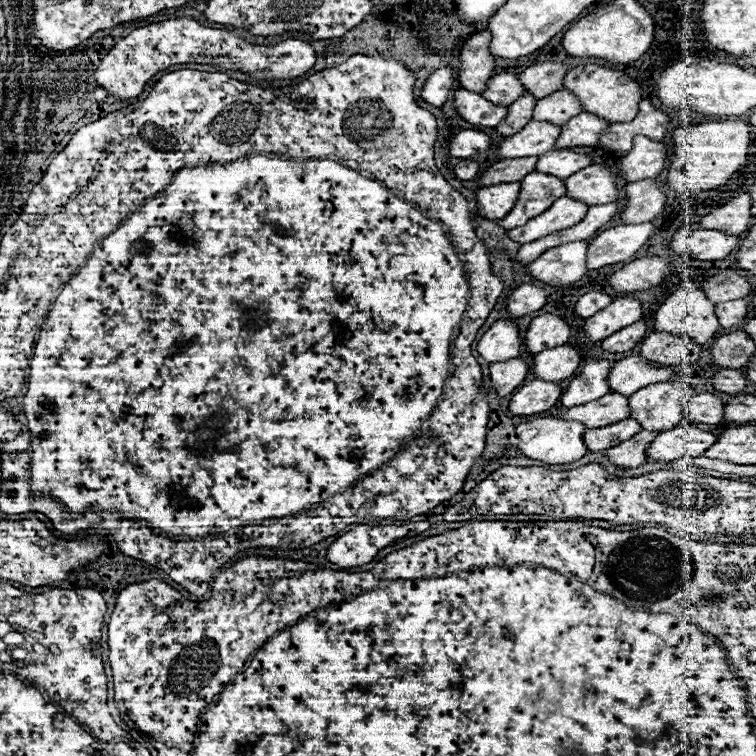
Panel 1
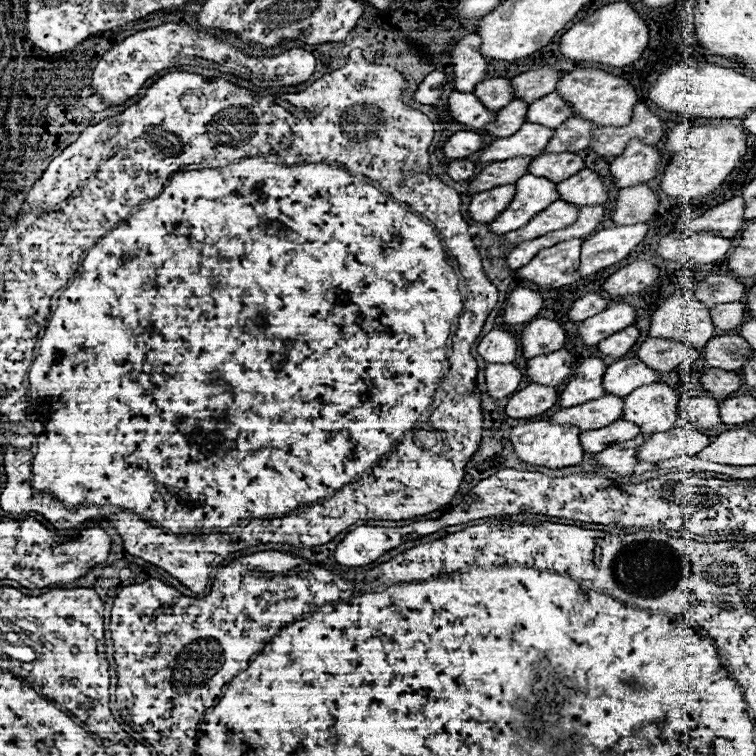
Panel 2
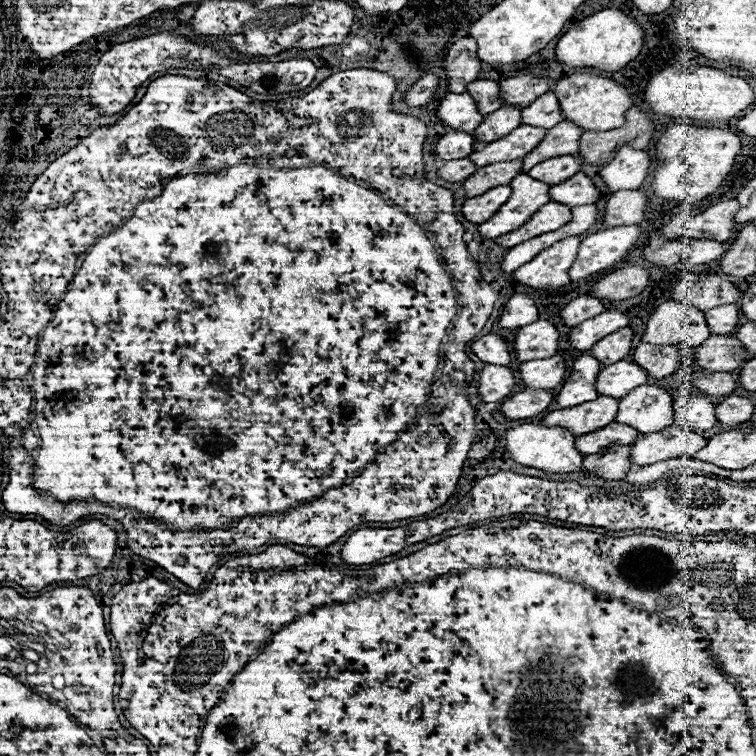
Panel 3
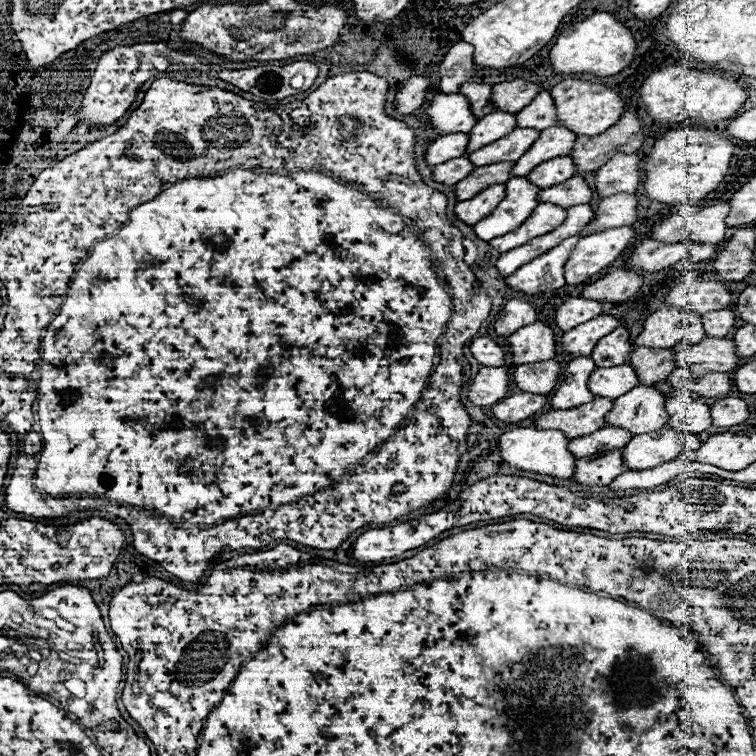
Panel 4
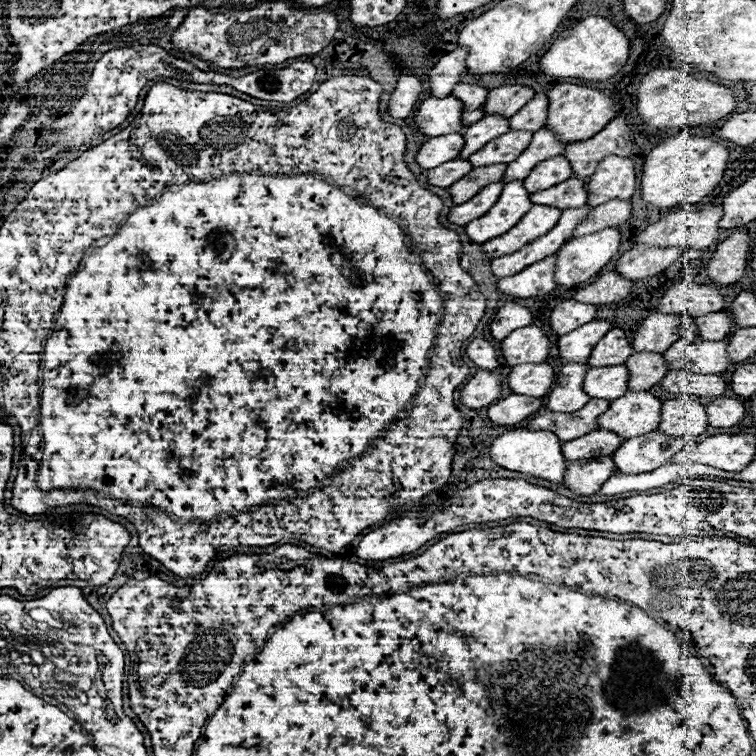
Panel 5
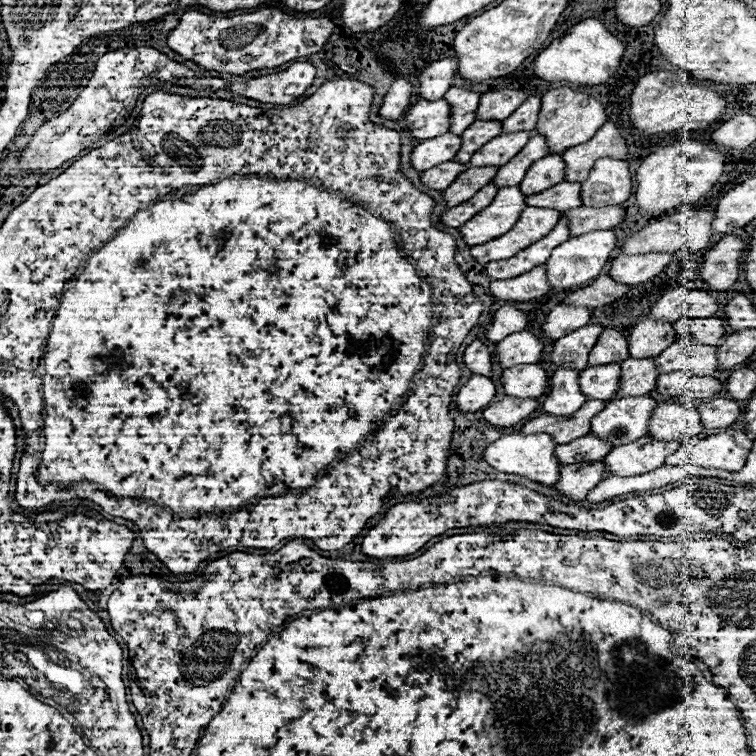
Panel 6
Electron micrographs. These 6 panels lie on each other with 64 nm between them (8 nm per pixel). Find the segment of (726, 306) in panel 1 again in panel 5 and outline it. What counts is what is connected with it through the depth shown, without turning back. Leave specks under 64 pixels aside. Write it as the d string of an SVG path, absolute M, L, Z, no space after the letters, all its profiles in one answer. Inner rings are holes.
M720 310L720 312L712 312L712 314L696 318L696 324L698 324L702 340L726 340L726 336L730 334L732 316Z

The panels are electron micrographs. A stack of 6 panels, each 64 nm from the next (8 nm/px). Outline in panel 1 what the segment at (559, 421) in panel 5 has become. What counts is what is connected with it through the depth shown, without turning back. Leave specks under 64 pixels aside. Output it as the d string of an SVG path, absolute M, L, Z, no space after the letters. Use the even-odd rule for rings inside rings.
M606 394L594 402L588 402L584 406L574 406L560 414L564 420L580 420L586 428L602 428L616 424L630 416L628 396L624 394Z

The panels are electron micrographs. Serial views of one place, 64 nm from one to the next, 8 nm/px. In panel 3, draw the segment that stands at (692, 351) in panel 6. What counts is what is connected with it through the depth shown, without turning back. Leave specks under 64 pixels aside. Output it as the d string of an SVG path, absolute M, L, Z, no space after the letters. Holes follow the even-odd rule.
M710 336L694 350L694 360L700 368L716 372L732 372L746 360L746 348L734 336Z

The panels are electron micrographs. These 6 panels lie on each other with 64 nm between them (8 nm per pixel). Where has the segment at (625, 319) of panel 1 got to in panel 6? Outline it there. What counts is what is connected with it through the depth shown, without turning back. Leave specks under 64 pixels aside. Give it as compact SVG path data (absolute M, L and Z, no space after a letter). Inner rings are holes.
M586 324L554 342L554 350L550 360L564 368L584 370L588 362L588 352L596 344L598 336L604 332L600 324Z

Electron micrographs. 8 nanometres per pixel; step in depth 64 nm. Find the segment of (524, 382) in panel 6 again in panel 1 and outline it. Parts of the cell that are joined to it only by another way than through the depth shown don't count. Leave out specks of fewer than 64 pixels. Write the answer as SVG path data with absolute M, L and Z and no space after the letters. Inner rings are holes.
M564 344L558 348L550 348L544 352L538 352L532 362L532 374L540 380L548 382L560 382L570 378L582 362L582 354L578 348Z

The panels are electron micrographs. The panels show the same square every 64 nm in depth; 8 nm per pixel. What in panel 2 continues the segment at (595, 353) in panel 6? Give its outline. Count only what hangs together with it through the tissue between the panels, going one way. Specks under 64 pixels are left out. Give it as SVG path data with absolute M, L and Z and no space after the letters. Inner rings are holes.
M628 326L612 336L608 336L606 340L602 340L598 344L598 350L602 352L602 356L610 356L610 358L620 358L626 352L630 352L630 348L636 344L640 336L640 330L636 326Z

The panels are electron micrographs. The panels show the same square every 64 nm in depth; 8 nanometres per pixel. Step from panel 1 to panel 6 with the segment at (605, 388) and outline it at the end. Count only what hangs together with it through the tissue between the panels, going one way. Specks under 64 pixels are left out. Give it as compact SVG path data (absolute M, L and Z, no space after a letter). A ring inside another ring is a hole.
M558 368L554 372L550 394L542 406L546 414L568 416L570 412L576 412L586 402L586 396L580 392L578 376L580 370L574 368Z

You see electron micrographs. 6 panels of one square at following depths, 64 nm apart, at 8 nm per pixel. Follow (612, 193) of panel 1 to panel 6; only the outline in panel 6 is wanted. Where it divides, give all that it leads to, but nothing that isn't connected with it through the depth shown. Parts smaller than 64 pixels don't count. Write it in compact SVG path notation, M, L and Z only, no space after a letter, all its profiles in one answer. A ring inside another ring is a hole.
M560 182L544 192L528 196L528 206L554 208L560 212L568 212L572 208L578 208L580 204L582 204L582 196L578 182Z

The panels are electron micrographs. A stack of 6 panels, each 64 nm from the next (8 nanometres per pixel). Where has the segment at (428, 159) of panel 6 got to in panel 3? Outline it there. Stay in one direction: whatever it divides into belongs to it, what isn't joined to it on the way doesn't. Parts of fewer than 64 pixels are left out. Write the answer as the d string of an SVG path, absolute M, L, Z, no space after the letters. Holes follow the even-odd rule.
M450 132L436 144L436 160L468 158L474 152L474 136L468 132Z

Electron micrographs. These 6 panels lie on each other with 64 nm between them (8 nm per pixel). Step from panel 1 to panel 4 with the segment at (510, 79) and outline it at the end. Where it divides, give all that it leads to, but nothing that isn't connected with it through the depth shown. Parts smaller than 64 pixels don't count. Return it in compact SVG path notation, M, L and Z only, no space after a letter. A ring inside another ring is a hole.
M468 82L468 84L460 86L460 92L470 100L470 106L472 106L472 112L476 118L484 118L486 114L496 110L492 106L492 86L490 84Z

